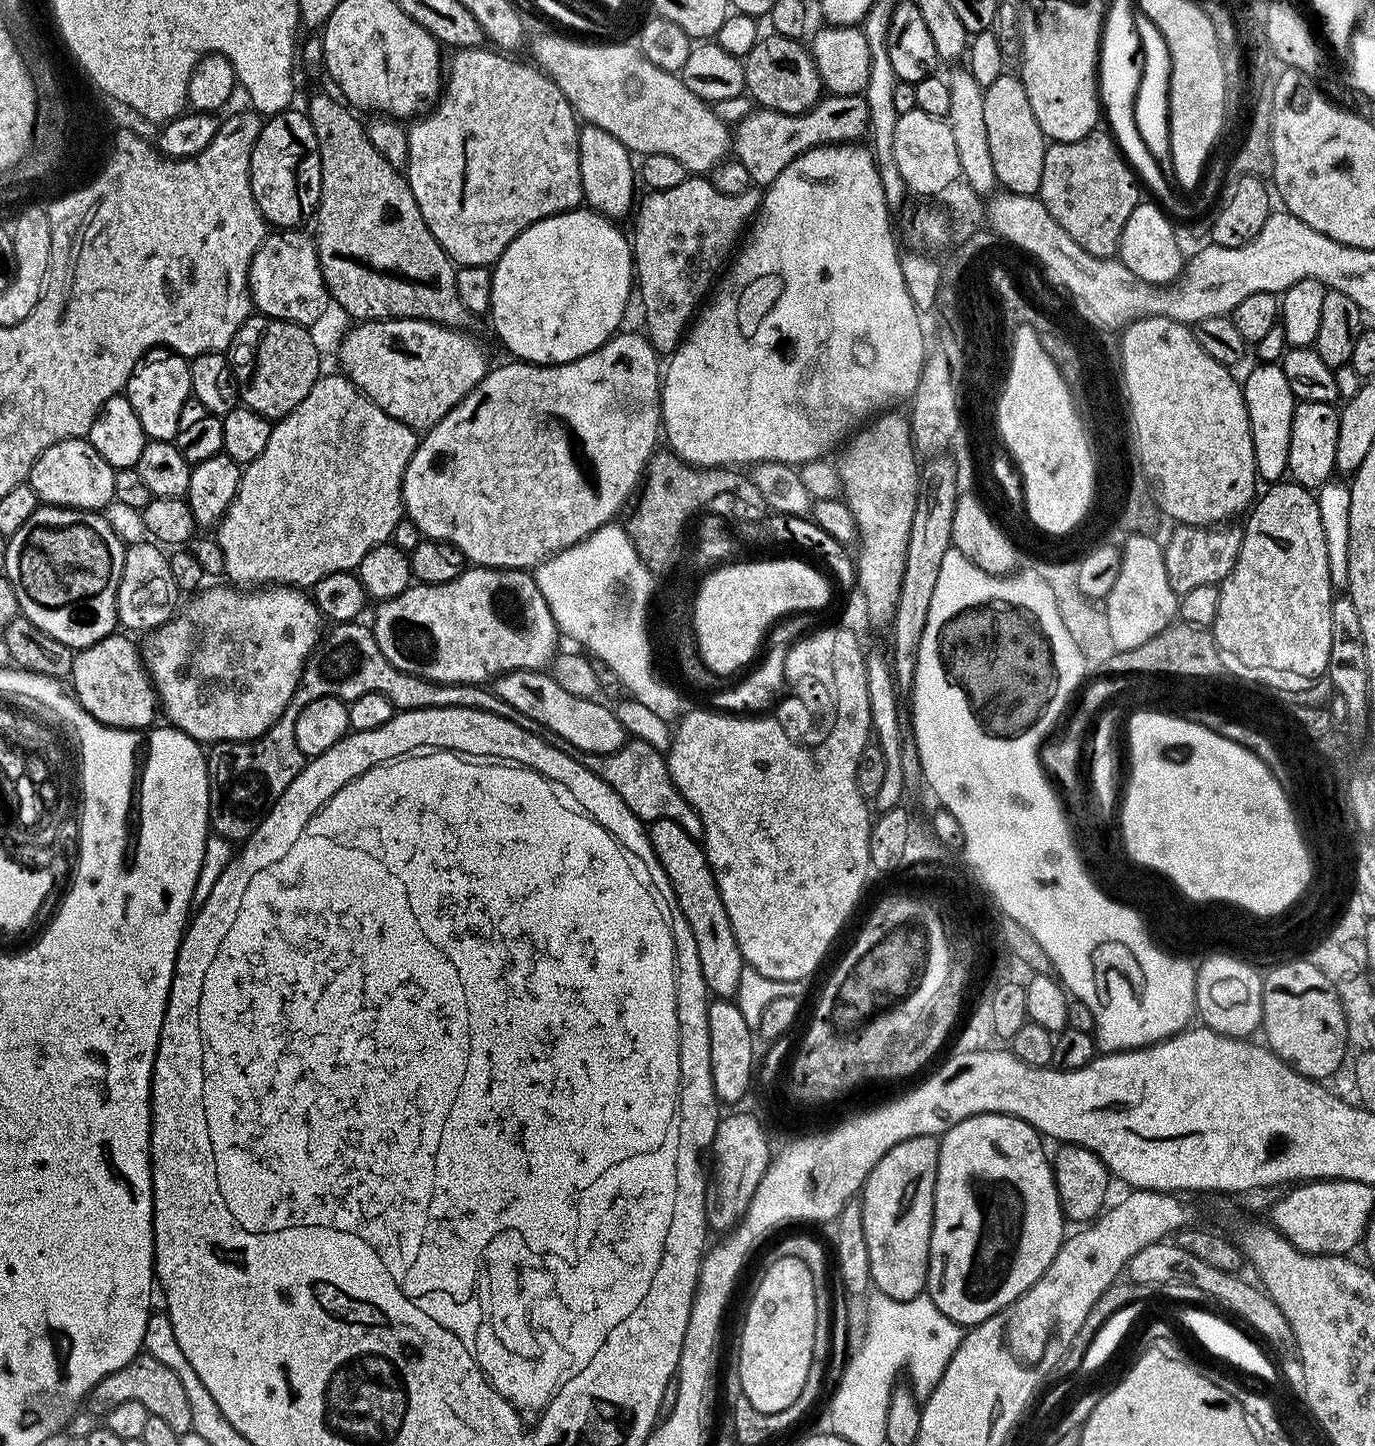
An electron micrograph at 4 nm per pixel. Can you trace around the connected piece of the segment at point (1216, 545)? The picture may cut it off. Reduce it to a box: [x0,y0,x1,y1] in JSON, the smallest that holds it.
[1164,521,1244,596]

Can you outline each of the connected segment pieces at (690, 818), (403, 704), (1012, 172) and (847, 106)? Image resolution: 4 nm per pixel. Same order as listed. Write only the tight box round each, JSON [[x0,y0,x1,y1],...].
[[578,739,703,841],[206,622,540,842],[983,74,1046,196],[732,95,869,188]]

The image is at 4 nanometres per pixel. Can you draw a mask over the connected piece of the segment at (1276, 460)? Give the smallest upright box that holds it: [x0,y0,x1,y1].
[1242,363,1298,482]

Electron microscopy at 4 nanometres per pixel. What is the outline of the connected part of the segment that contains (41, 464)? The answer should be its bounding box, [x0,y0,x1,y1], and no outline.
[26,438,116,512]

